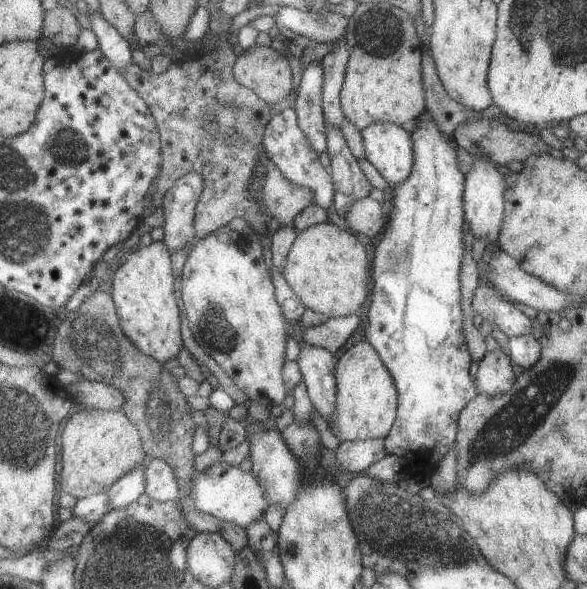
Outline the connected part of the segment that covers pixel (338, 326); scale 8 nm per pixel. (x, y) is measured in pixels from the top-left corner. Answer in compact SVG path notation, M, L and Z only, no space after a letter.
M353 315L346 317L329 317L323 324L303 327L301 322L302 340L308 345L328 350L333 354L339 350L359 324L359 319Z

